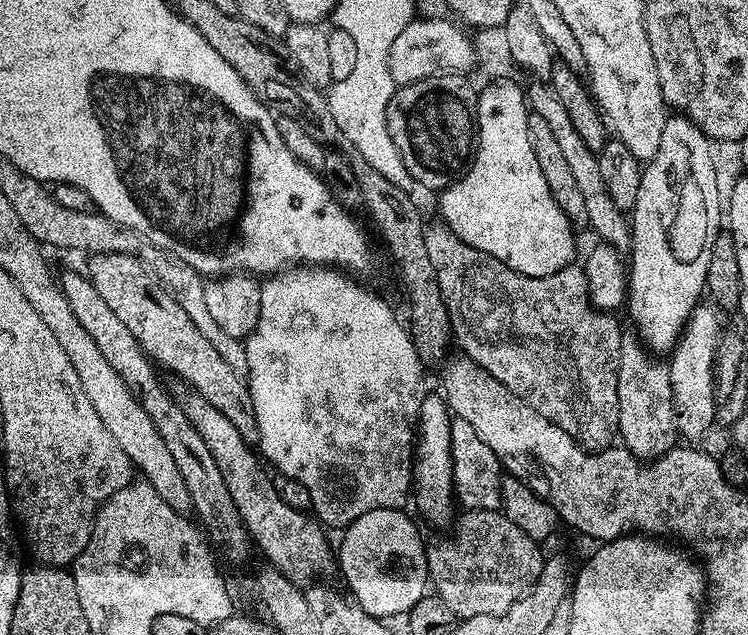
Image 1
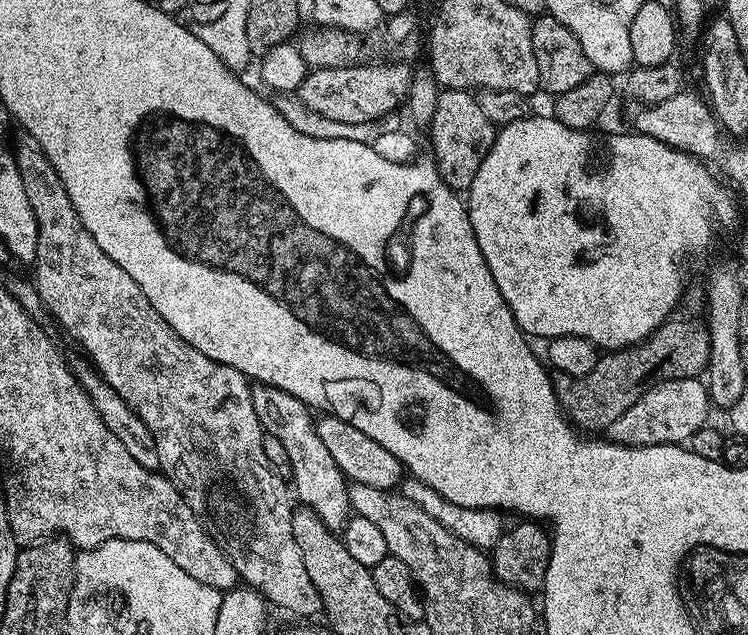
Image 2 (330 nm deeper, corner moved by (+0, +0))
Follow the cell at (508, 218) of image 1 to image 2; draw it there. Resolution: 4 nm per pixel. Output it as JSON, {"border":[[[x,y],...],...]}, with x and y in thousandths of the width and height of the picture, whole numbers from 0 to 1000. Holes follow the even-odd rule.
{"border":[[[702,180],[695,189],[672,197],[664,206],[663,222],[655,230],[644,261],[639,261],[634,287],[623,299],[623,326],[628,350],[634,356],[634,369],[639,375],[639,394],[644,394],[644,406],[650,406],[650,419],[655,419],[655,431],[660,444],[666,444],[666,457],[676,482],[682,482],[695,518],[711,532],[771,529],[783,532],[795,542],[798,550],[828,551],[841,548],[845,542],[857,542],[902,493],[898,490],[914,460],[914,409],[939,402],[951,387],[957,339],[971,332],[979,315],[973,310],[972,299],[952,279],[953,266],[924,246],[921,239],[910,239],[906,233],[898,233],[894,227],[854,213],[845,205],[805,216],[801,233],[791,222],[791,211],[778,202],[753,197],[738,180]]]}

